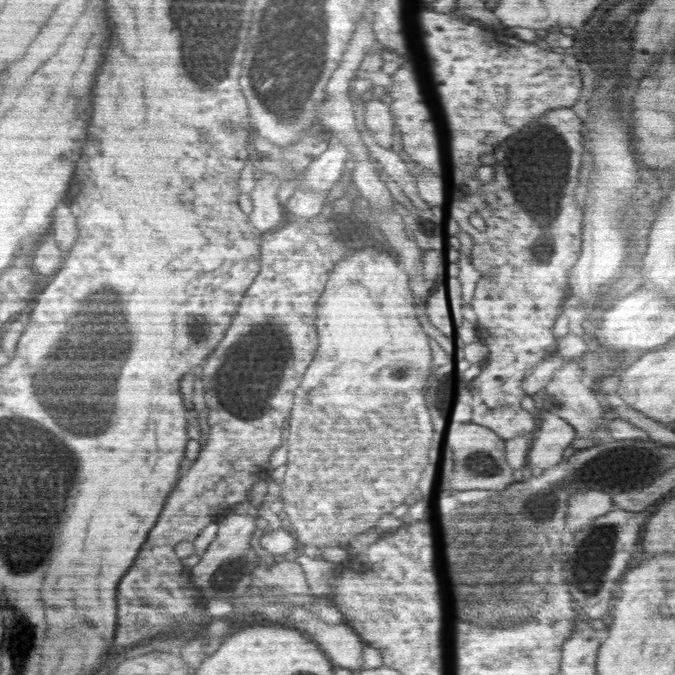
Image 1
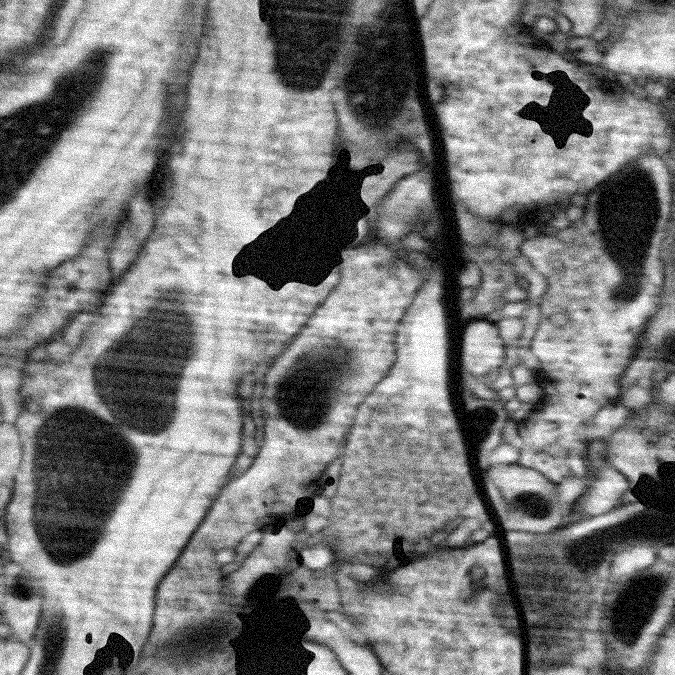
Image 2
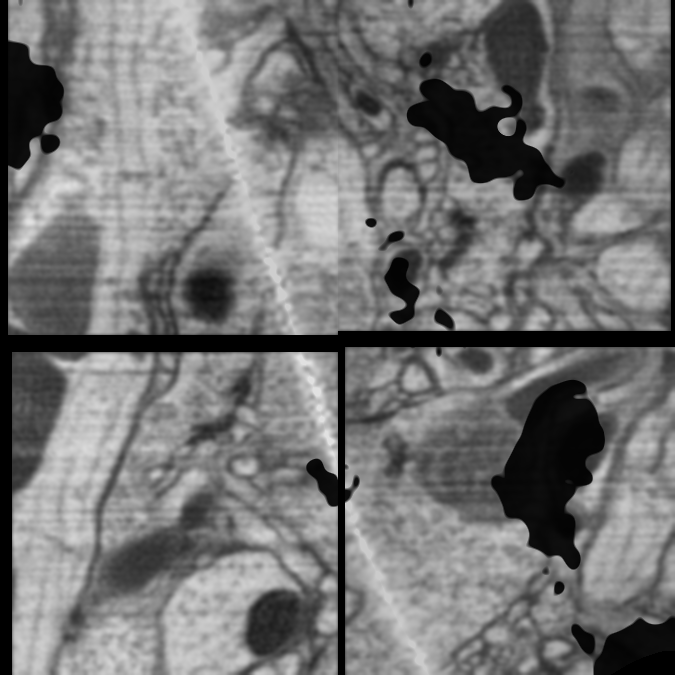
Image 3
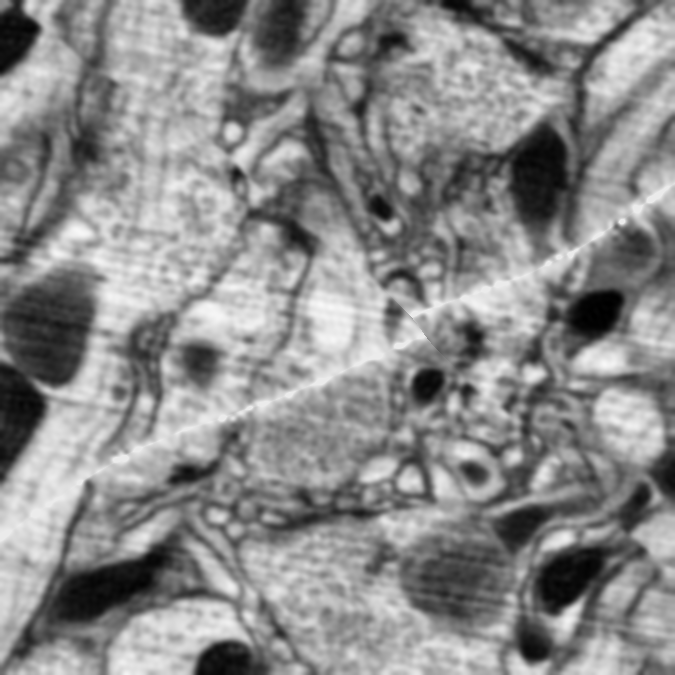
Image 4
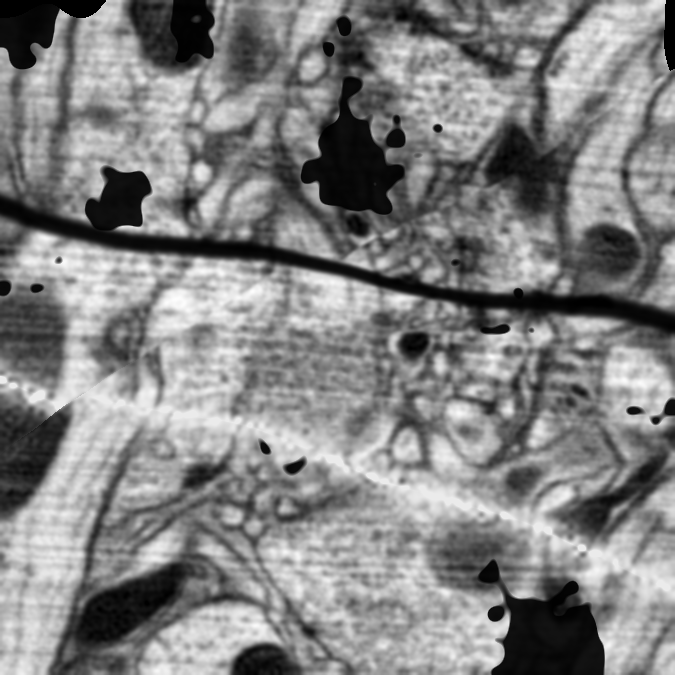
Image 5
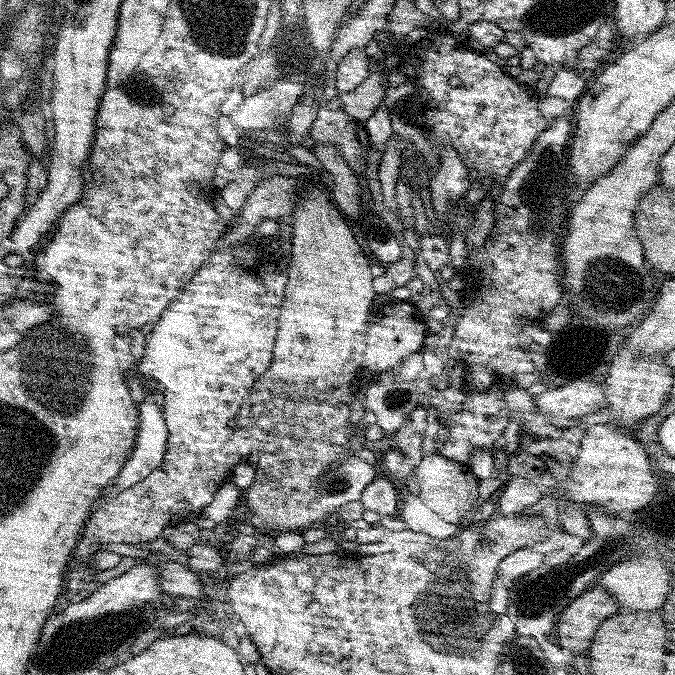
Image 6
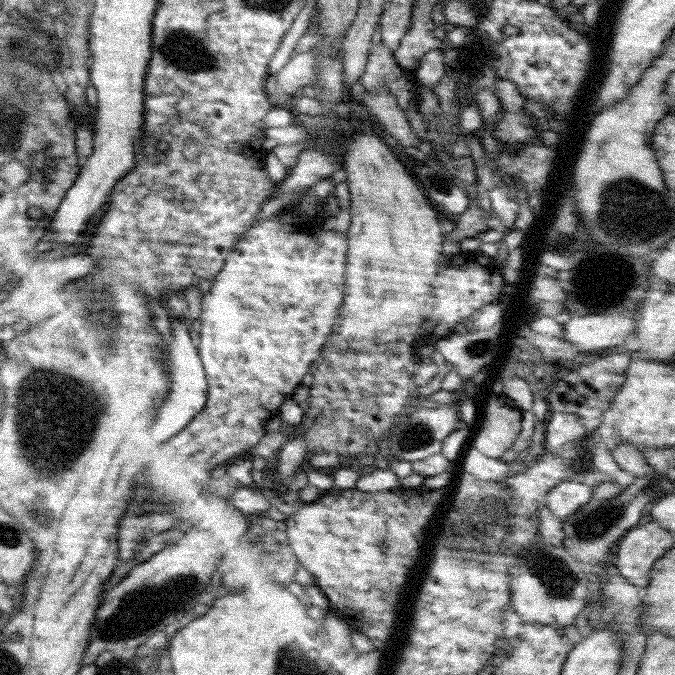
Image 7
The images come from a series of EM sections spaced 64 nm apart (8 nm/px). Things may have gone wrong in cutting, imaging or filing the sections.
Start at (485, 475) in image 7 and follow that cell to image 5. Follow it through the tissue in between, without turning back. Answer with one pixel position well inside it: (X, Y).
(441, 455)

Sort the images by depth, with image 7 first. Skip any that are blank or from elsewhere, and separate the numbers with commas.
7, 6, 5, 4, 3, 2, 1

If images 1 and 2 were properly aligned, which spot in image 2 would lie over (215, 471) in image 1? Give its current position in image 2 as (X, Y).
(266, 479)

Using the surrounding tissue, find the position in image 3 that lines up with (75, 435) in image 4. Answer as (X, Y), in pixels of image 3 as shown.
(104, 403)

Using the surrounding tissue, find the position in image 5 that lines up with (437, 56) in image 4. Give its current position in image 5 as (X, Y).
(397, 71)

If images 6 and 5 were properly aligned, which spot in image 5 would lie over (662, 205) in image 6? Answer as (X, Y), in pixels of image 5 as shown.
(654, 161)

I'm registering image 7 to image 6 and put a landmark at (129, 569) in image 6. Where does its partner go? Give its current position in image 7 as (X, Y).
(191, 527)

